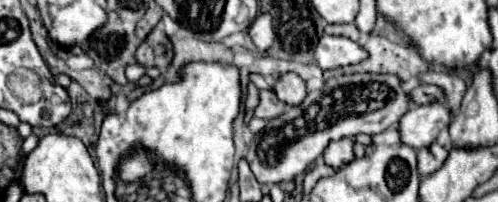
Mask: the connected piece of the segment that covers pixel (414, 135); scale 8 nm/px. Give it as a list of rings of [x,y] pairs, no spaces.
[[[430,103],[430,105],[412,105],[406,115],[400,119],[400,139],[404,145],[422,149],[428,147],[442,127],[452,121],[450,109],[446,103]]]

